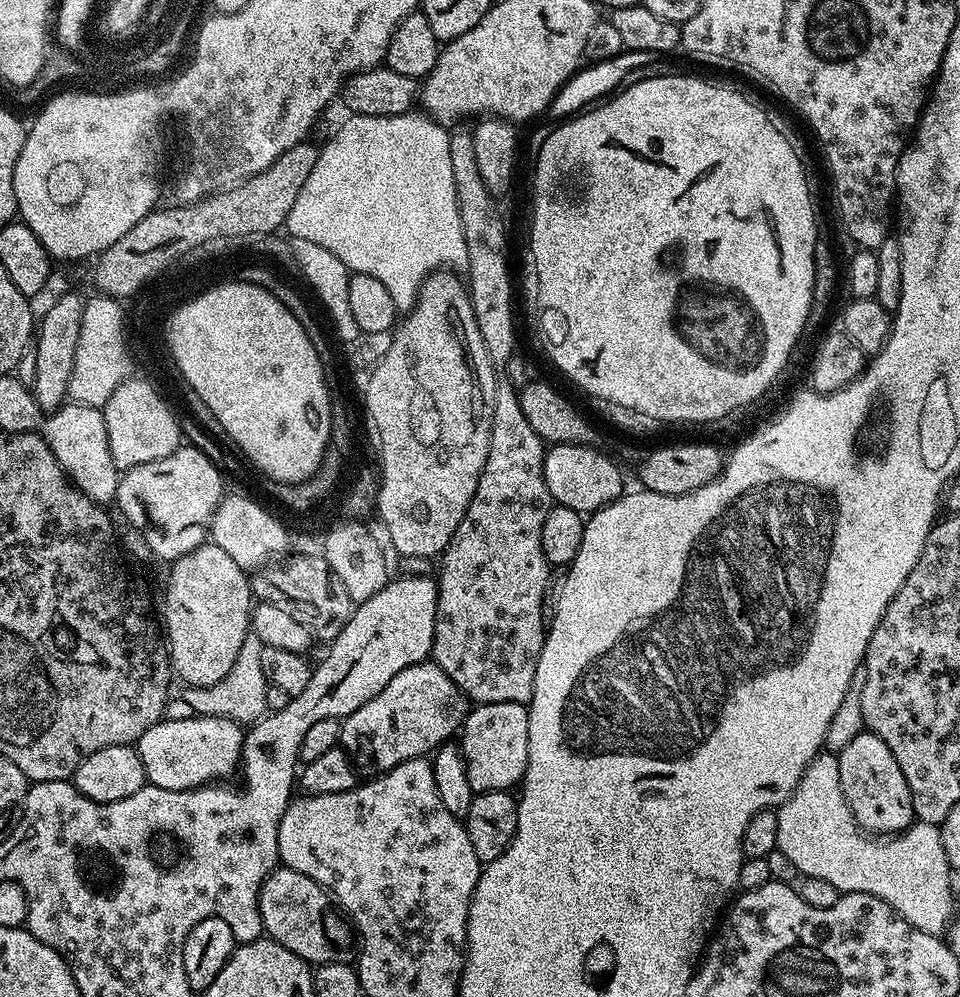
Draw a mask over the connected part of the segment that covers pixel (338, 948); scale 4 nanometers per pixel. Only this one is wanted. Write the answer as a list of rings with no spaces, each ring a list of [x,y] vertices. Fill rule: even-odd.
[[[277,866],[260,888],[262,926],[267,939],[277,940],[309,965],[347,964],[354,956],[354,929],[335,907],[324,908],[324,896],[325,889],[314,878],[306,878],[306,874],[298,874],[293,868]]]

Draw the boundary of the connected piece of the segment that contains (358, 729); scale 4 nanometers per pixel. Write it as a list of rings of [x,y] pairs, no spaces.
[[[431,662],[415,664],[402,670],[402,674],[394,674],[390,686],[386,686],[382,694],[370,698],[366,706],[358,706],[354,714],[344,717],[339,747],[361,769],[372,767],[376,774],[388,772],[407,760],[427,757],[440,745],[449,743],[461,731],[469,711],[468,697],[446,678],[438,665]]]

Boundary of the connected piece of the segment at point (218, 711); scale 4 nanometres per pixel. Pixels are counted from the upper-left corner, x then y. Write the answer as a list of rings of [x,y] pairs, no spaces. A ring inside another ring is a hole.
[[[249,631],[243,639],[243,646],[235,658],[234,666],[230,668],[230,674],[222,678],[222,682],[214,682],[214,686],[205,688],[185,687],[182,695],[190,706],[194,706],[198,716],[217,716],[218,718],[230,718],[241,726],[251,726],[268,712],[266,706],[266,690],[269,682],[266,674],[262,674],[262,650],[263,642],[256,632]]]

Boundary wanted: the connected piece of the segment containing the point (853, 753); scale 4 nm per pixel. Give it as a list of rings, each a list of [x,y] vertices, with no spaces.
[[[863,730],[852,742],[838,753],[838,774],[842,782],[842,794],[846,794],[846,802],[858,822],[858,826],[869,834],[899,834],[907,830],[916,820],[910,786],[906,786],[906,774],[902,774],[898,762],[894,762],[894,754],[890,754],[890,746],[882,742],[873,732]]]

